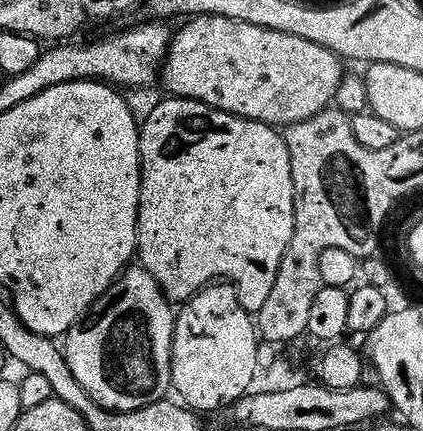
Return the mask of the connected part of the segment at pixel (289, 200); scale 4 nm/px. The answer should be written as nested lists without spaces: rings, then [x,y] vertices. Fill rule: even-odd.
[[[174,97],[164,98],[164,103],[159,103],[151,111],[151,116],[141,123],[139,132],[139,156],[141,157],[141,193],[139,194],[139,249],[137,252],[138,262],[146,271],[153,273],[153,277],[157,281],[157,285],[161,285],[163,295],[168,303],[172,305],[182,305],[187,303],[205,287],[212,286],[216,281],[226,281],[230,286],[234,287],[241,305],[246,311],[257,313],[261,309],[261,305],[265,305],[265,300],[269,298],[269,293],[273,293],[273,281],[277,281],[277,269],[281,269],[281,261],[285,257],[285,249],[289,249],[289,241],[293,241],[293,229],[295,228],[295,190],[293,189],[293,173],[291,172],[291,158],[289,157],[289,149],[287,148],[286,138],[276,128],[269,126],[267,123],[258,123],[252,119],[242,119],[236,115],[230,115],[224,111],[213,109],[209,105],[205,105],[201,101],[193,101],[192,99],[176,99]]]

